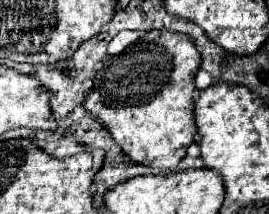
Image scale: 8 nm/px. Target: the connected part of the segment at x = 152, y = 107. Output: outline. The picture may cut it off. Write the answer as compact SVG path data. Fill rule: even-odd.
M152 32L142 40L130 44L122 54L112 56L104 62L102 70L94 78L92 92L84 98L84 108L106 128L112 140L122 152L144 168L172 170L184 158L186 148L194 142L194 74L200 68L200 52L186 34L180 32Z

